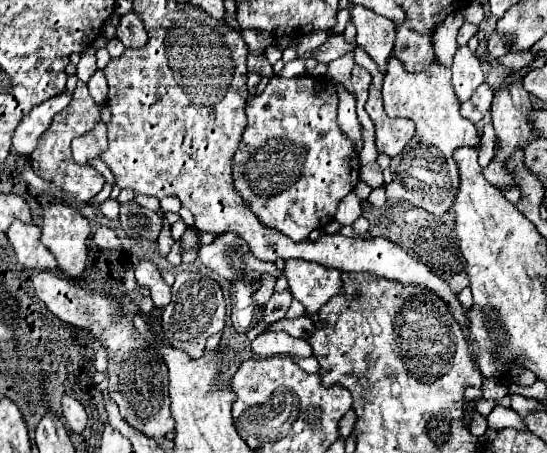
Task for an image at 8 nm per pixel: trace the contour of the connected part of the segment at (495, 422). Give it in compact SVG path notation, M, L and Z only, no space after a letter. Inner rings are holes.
M495 406L493 412L487 416L487 422L489 422L489 428L495 428L495 430L512 427L517 430L528 431L519 414L513 412L511 408L503 408L503 406Z

